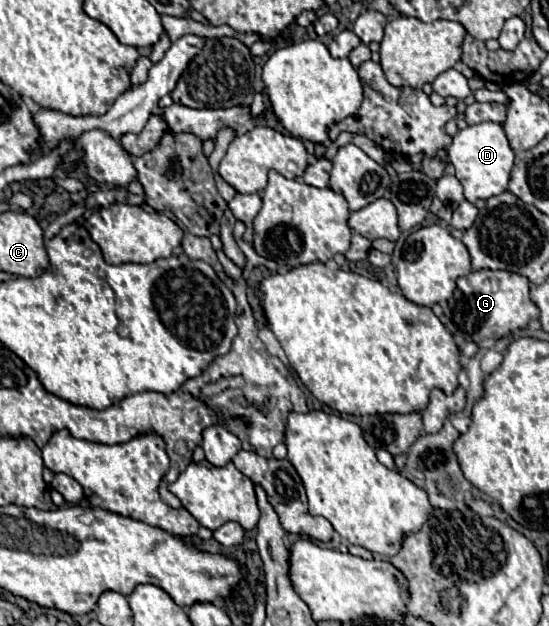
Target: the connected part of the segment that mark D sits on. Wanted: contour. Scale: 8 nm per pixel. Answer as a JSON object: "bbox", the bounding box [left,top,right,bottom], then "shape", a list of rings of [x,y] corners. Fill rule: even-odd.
{"bbox":[448,122,514,202],"shape":[[[482,122],[458,130],[452,146],[448,148],[448,158],[450,164],[456,168],[456,178],[462,182],[464,196],[468,202],[476,202],[480,198],[488,200],[492,196],[506,192],[510,170],[514,166],[514,150],[506,138],[502,124]]]}

